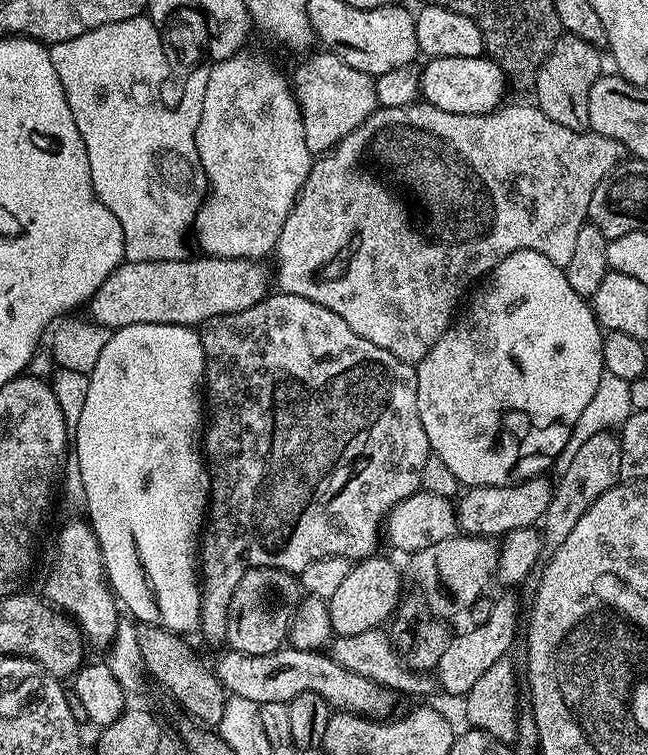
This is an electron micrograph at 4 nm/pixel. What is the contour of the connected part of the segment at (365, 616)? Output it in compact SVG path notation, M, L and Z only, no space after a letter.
M383 554L367 556L364 560L353 563L350 574L346 574L346 582L340 583L332 599L327 601L332 630L336 636L379 629L387 625L392 611L399 609L401 604L400 572L396 569L395 562L387 560Z

